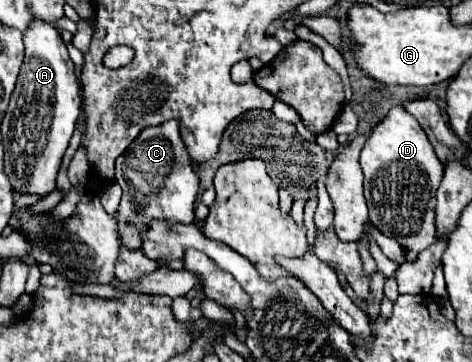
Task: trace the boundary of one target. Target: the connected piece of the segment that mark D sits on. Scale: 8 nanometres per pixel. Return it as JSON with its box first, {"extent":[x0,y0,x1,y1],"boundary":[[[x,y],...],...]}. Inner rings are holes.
{"extent":[360,107,444,253],"boundary":[[[392,107],[370,131],[360,153],[360,167],[364,173],[364,197],[372,225],[386,237],[396,239],[406,251],[420,253],[428,249],[436,235],[434,205],[444,167],[436,159],[426,133],[404,107]]]}

